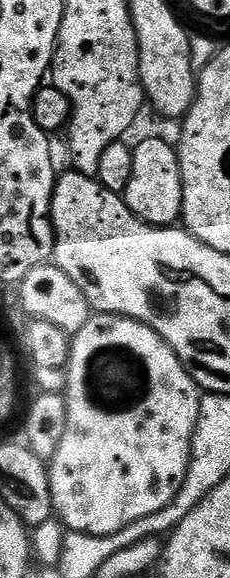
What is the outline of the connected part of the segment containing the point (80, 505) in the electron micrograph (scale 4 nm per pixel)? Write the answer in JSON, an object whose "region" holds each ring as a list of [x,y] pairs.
{"region":[[[95,314],[74,336],[70,344],[70,364],[66,370],[66,404],[68,405],[68,430],[60,441],[60,449],[48,460],[50,484],[52,485],[52,501],[55,516],[62,526],[70,531],[79,531],[88,535],[110,535],[119,533],[125,526],[134,521],[148,517],[164,509],[184,485],[188,465],[190,464],[190,450],[196,433],[196,425],[200,417],[200,401],[203,392],[198,382],[191,377],[189,369],[176,357],[176,353],[164,342],[151,327],[135,319],[126,319],[122,315]]]}

